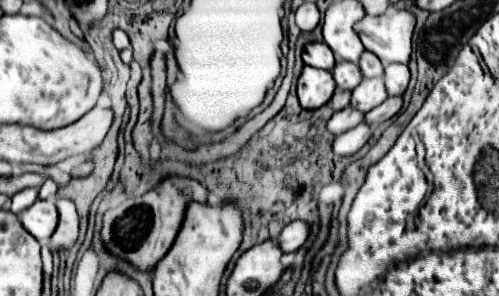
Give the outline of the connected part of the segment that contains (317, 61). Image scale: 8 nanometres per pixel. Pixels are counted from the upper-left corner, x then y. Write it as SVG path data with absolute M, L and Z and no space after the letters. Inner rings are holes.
M321 42L305 44L305 48L303 48L303 62L307 66L321 68L321 70L327 70L327 72L331 72L333 66L335 66L333 52L329 50L327 44L321 44Z

